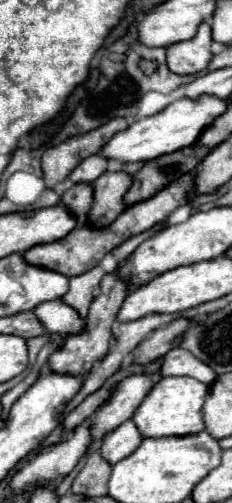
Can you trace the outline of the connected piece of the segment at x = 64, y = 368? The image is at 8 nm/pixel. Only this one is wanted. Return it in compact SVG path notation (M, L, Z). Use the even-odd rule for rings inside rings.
M108 273L108 275L104 275L100 287L102 287L102 293L100 293L98 299L92 301L90 311L88 311L86 321L84 321L84 329L80 333L76 333L76 335L68 335L66 341L64 341L64 345L56 353L50 355L48 365L50 365L50 369L54 373L86 375L92 369L92 365L96 361L100 361L110 351L110 339L112 339L110 327L112 327L112 323L114 323L114 319L116 319L116 315L118 315L118 311L122 307L122 301L126 297L128 285L124 281L120 281L116 277L116 273Z

